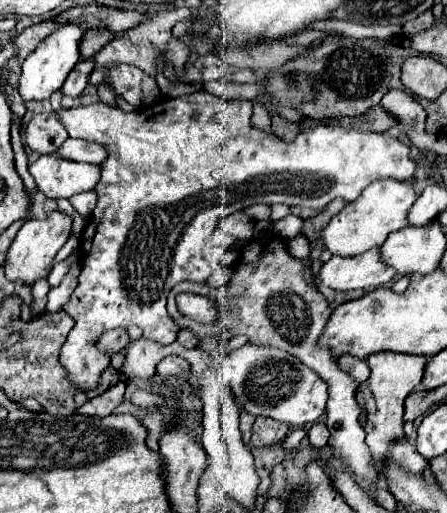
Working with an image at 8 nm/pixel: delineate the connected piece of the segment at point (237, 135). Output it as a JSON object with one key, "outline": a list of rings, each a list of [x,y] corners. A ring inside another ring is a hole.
{"outline":[[[205,90],[193,92],[189,96],[183,98],[171,98],[171,100],[161,100],[149,108],[139,108],[135,112],[123,112],[121,108],[113,108],[107,106],[103,102],[91,104],[91,106],[79,106],[79,108],[71,108],[71,110],[59,110],[59,120],[63,122],[63,126],[67,128],[71,138],[81,138],[81,140],[89,140],[89,142],[97,142],[103,144],[107,158],[99,164],[101,168],[101,178],[97,182],[97,186],[93,188],[97,192],[97,206],[93,210],[93,218],[89,222],[87,228],[87,240],[81,240],[81,276],[79,276],[79,284],[71,296],[71,300],[65,304],[65,312],[75,320],[75,328],[69,332],[67,342],[61,348],[61,364],[65,366],[73,386],[89,390],[93,386],[97,386],[101,372],[107,368],[109,364],[109,356],[97,350],[97,340],[105,330],[111,328],[127,328],[127,324],[135,324],[143,330],[143,338],[147,340],[155,340],[159,344],[171,344],[177,338],[177,322],[169,316],[165,304],[167,304],[167,296],[173,290],[173,286],[177,282],[189,280],[189,282],[205,282],[211,276],[211,266],[209,262],[203,260],[201,250],[209,238],[209,234],[215,230],[217,222],[225,216],[225,214],[233,214],[239,212],[243,208],[249,208],[253,204],[285,204],[285,206],[301,206],[301,208],[325,208],[333,198],[343,198],[345,202],[353,202],[361,196],[361,192],[373,182],[373,180],[383,180],[383,178],[395,178],[395,180],[409,180],[417,166],[409,160],[409,148],[405,144],[401,144],[397,138],[385,136],[385,134],[377,134],[377,132],[369,132],[369,130],[355,130],[355,128],[343,128],[337,124],[319,124],[319,126],[311,126],[311,128],[303,128],[299,132],[299,136],[295,138],[295,142],[285,142],[281,138],[269,136],[263,130],[257,130],[251,126],[251,100],[221,100],[215,94],[209,94]],[[199,112],[197,118],[193,118],[193,114]]]}

